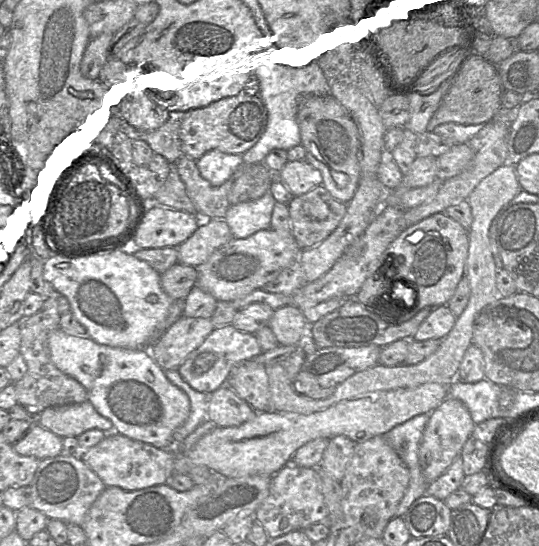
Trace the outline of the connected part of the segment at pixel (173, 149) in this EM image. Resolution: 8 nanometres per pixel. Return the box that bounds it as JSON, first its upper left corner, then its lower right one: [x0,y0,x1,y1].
[138,111,181,165]

